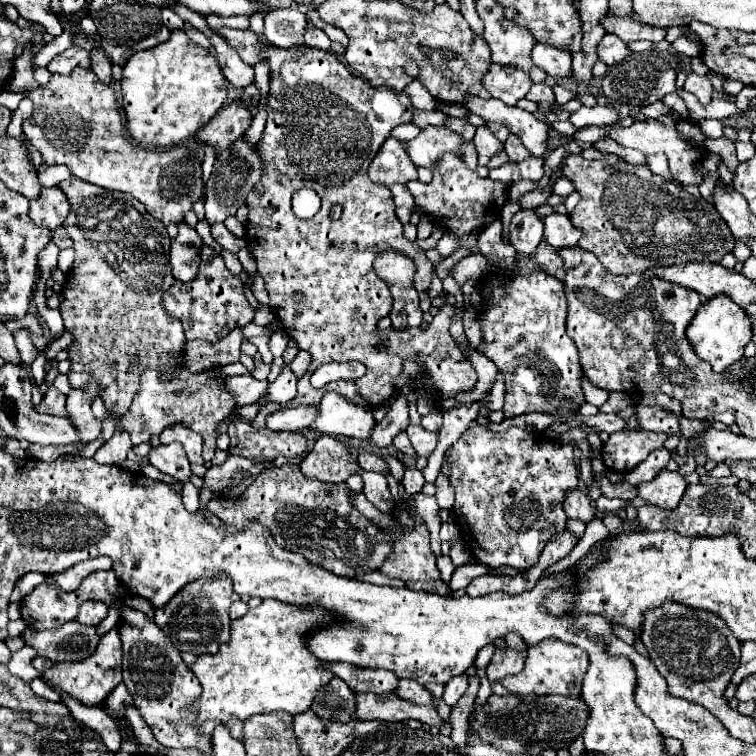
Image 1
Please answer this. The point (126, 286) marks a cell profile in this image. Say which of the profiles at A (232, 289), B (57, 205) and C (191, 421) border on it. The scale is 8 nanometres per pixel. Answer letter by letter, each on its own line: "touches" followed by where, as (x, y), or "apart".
A: touches (171, 314)
B: touches (67, 201)
C: touches (139, 384)

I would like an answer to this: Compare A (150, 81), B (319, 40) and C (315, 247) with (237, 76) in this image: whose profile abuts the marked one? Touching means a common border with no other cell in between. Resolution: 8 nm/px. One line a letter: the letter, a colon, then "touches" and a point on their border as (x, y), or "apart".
A: touches (219, 66)
B: apart
C: touches (233, 47)

